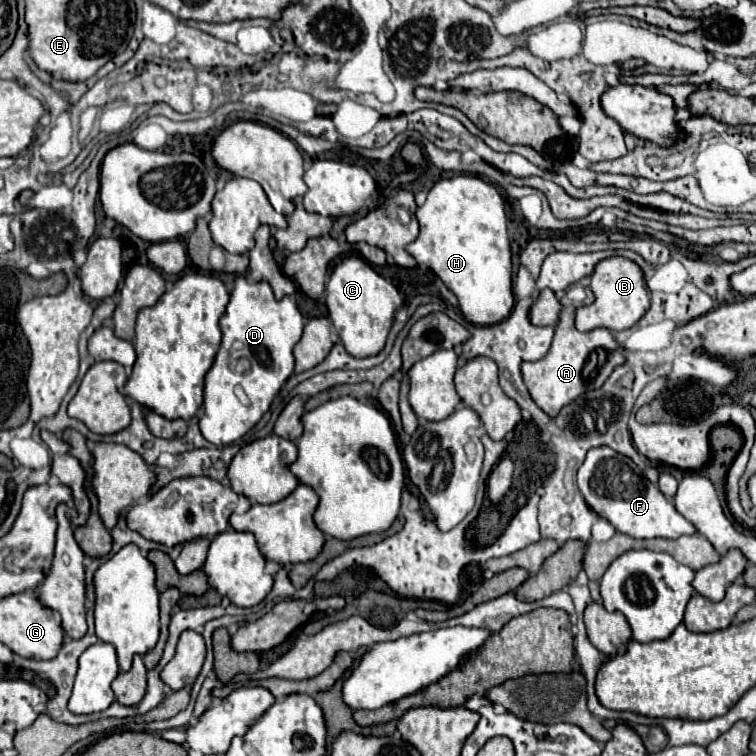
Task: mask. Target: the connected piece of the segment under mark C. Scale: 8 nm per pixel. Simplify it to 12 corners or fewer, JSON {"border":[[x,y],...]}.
{"border":[[349,255],[325,305],[351,357],[385,347],[403,299],[365,259]]}

